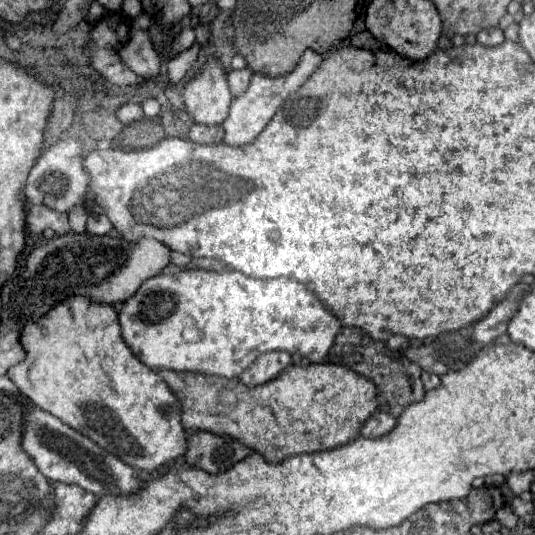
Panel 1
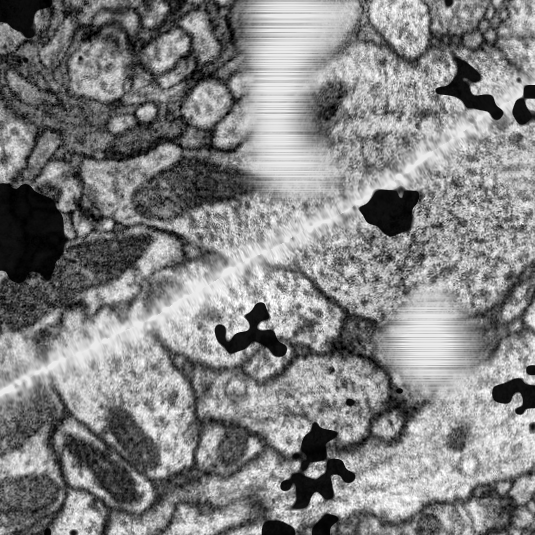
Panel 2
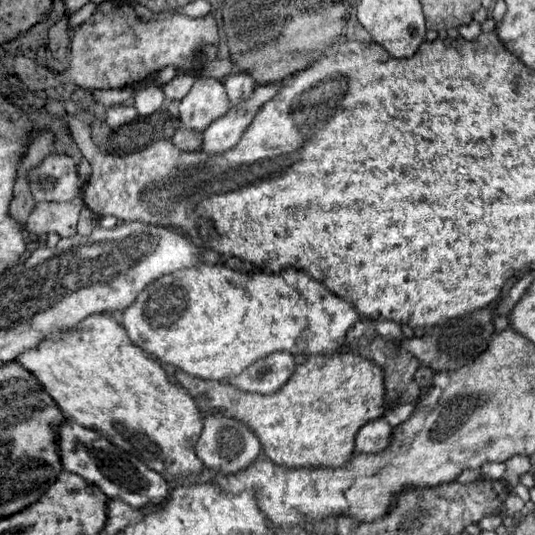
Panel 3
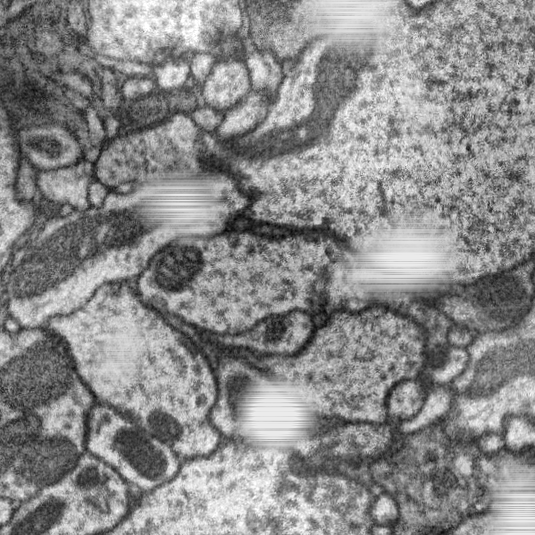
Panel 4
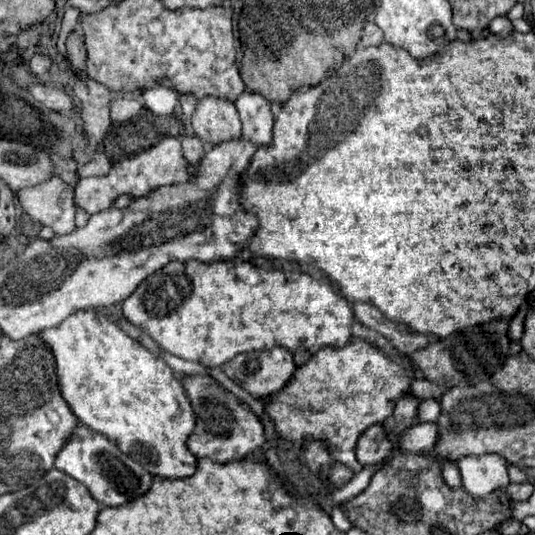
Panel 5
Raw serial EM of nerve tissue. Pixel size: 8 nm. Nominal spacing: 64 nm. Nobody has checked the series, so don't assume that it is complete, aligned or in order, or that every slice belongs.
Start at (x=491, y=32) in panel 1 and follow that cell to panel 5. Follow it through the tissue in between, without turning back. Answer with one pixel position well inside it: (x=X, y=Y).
(x=501, y=26)

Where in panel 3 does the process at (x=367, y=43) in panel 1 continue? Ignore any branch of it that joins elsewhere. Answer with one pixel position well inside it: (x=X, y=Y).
(x=358, y=33)

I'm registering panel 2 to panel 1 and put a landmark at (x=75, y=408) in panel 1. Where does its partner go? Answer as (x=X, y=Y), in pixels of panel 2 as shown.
(x=92, y=405)

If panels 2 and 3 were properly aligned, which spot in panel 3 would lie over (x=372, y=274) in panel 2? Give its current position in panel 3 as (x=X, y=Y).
(x=373, y=268)

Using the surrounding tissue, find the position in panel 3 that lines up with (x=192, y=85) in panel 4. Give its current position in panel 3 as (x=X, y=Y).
(x=168, y=111)

